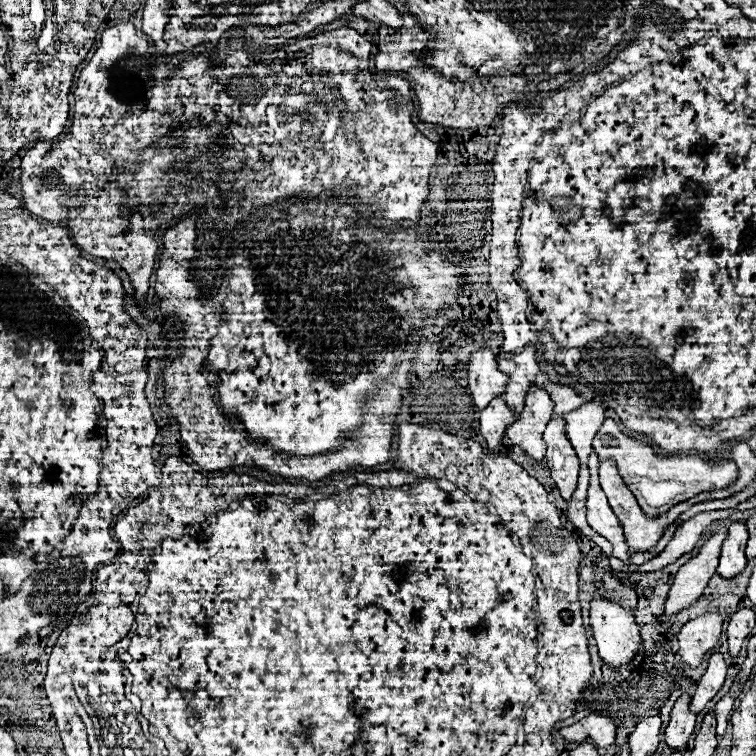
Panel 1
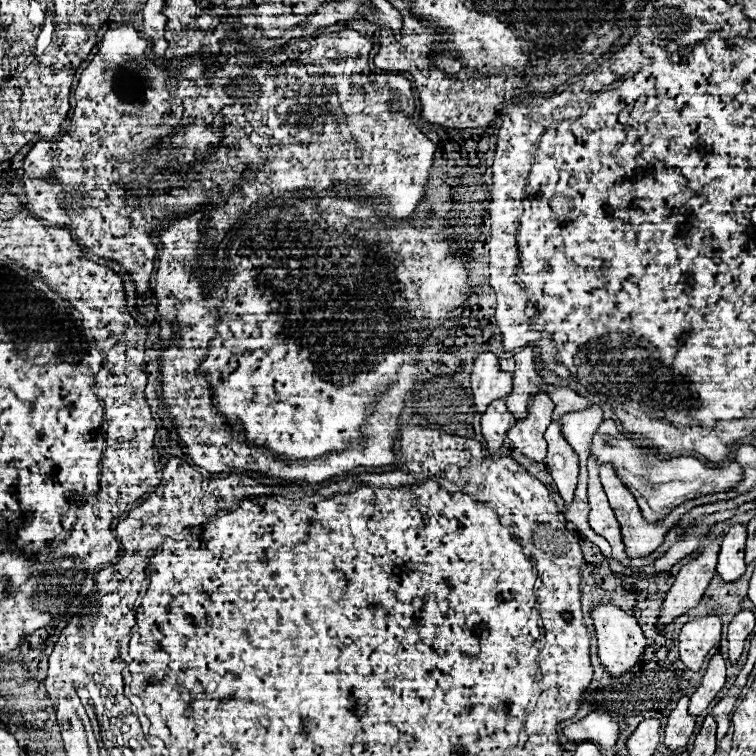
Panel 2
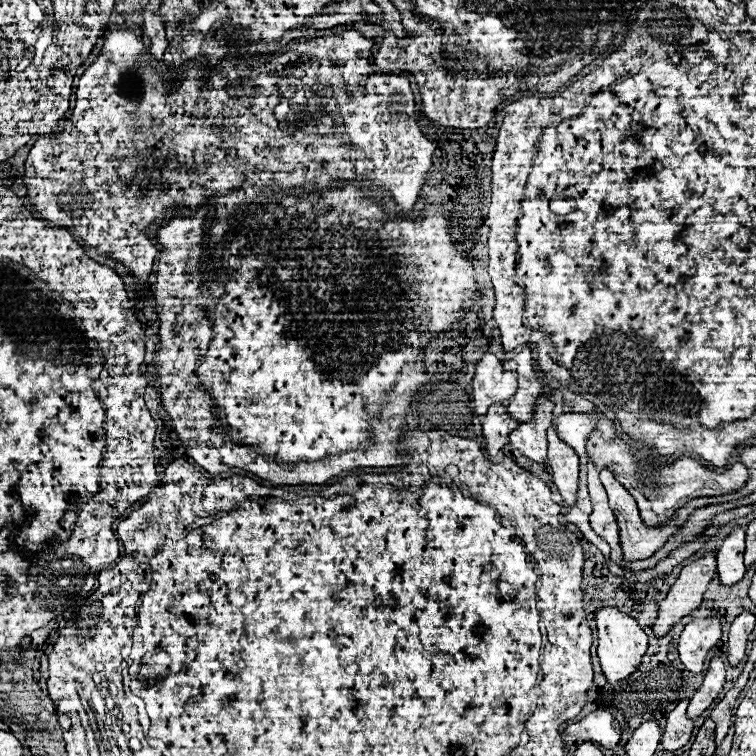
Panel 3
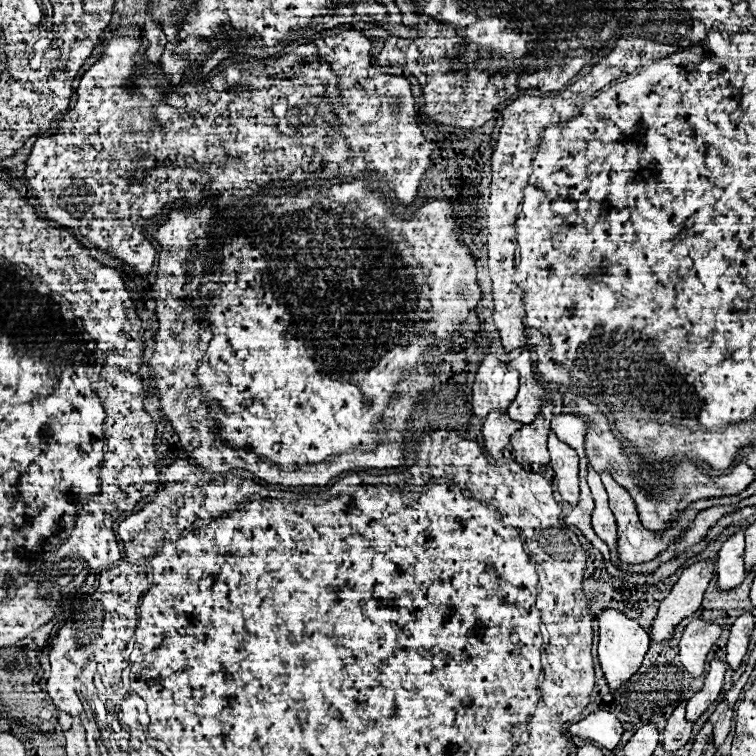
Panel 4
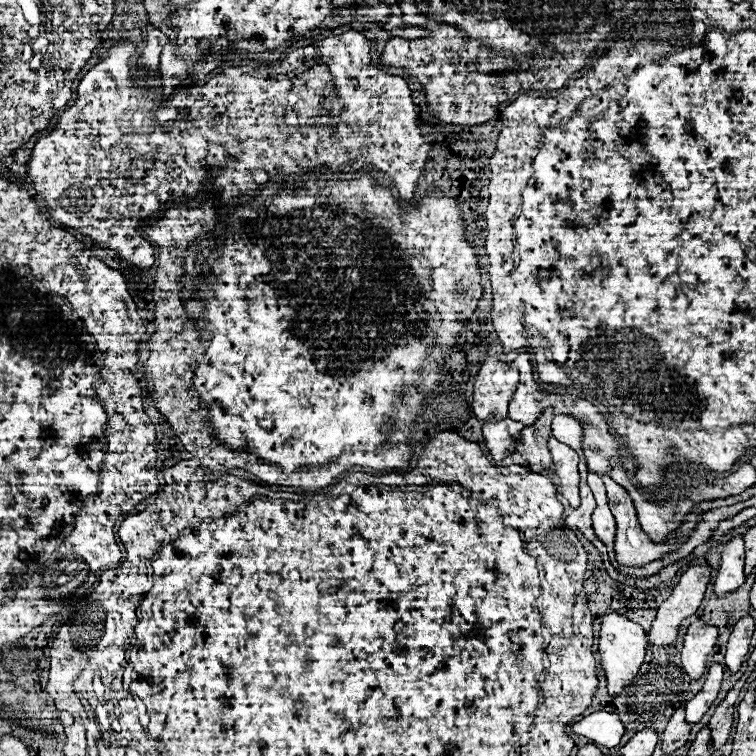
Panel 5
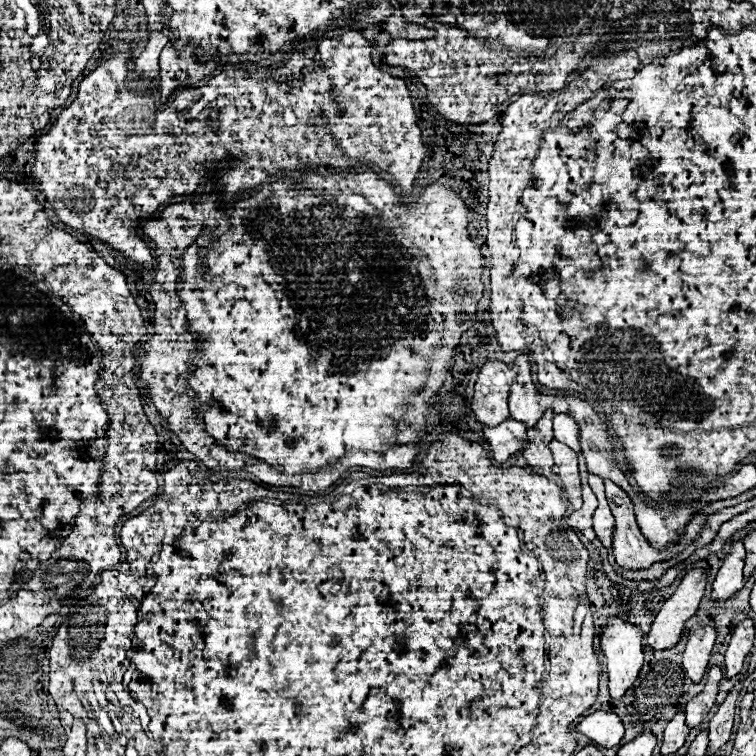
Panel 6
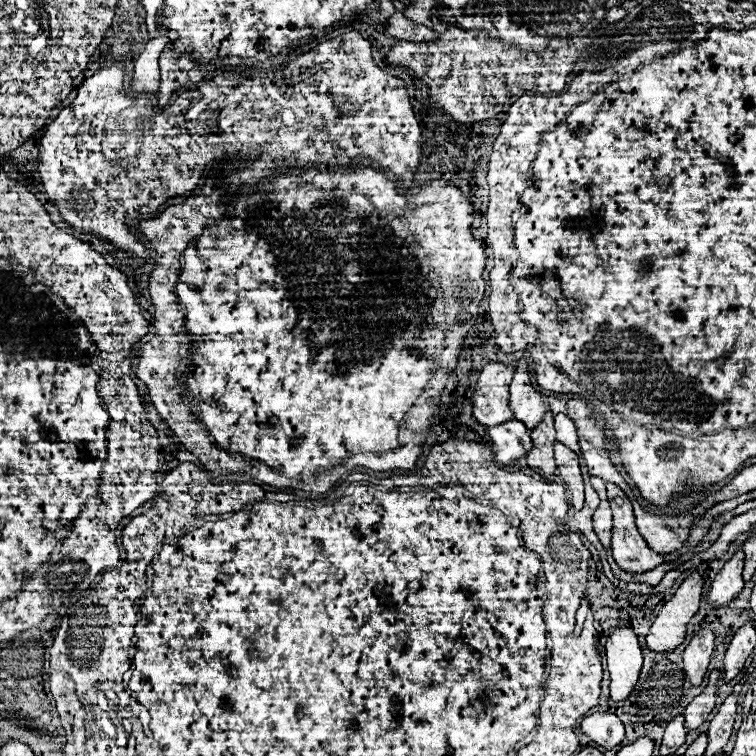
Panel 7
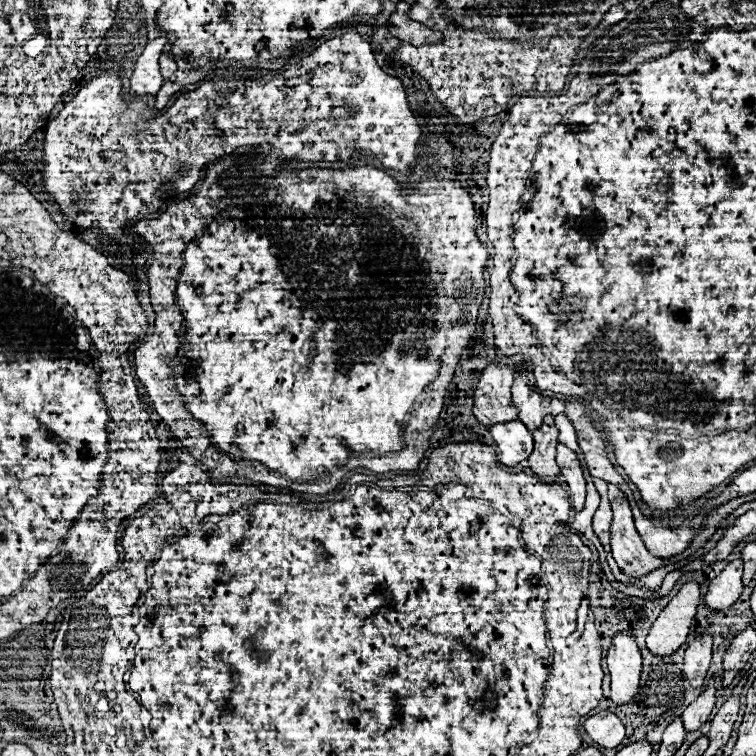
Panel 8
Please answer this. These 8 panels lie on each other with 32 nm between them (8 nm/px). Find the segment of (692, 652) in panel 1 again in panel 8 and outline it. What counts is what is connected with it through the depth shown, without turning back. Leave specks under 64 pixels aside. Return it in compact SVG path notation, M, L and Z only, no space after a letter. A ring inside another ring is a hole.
M702 632L688 644L684 652L684 674L694 688L702 686L710 666L710 658L712 658L712 636L708 632Z

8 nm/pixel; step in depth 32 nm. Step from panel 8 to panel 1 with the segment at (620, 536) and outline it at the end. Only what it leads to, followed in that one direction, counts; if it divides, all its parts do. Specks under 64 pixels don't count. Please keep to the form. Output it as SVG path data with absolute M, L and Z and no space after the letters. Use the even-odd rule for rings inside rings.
M600 460L600 484L602 484L604 494L608 496L608 502L610 502L612 510L616 512L618 520L620 520L622 526L624 526L624 534L626 534L626 540L628 540L632 552L642 552L642 550L646 550L646 548L652 548L652 546L660 540L664 528L666 528L668 524L672 524L672 522L676 520L676 516L680 514L678 510L674 512L674 510L670 508L668 512L664 512L664 514L656 516L656 518L646 516L644 510L638 506L634 494L628 490L628 486L624 484L624 480L618 476L618 468L616 468L616 462L614 462L614 460Z

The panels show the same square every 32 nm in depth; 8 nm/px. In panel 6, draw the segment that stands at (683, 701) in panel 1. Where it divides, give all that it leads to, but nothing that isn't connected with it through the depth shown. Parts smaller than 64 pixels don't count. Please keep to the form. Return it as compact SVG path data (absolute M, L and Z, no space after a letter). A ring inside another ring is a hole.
M678 712L666 726L664 730L664 738L662 738L662 754L674 754L680 746L684 746L686 738L688 738L690 728L684 722L684 712Z

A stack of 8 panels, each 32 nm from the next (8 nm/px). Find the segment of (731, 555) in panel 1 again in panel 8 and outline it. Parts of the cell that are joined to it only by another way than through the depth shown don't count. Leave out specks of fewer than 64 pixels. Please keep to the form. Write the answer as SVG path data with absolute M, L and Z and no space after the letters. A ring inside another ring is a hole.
M738 554L738 558L726 564L726 568L710 582L704 602L708 604L710 610L726 610L738 600L742 588L742 558Z

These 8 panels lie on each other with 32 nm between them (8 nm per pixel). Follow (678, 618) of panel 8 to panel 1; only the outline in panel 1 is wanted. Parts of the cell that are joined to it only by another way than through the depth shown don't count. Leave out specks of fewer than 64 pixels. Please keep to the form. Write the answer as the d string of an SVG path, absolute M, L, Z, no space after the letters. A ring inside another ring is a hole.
M718 526L714 532L710 532L708 540L700 546L698 554L690 558L684 566L680 566L672 582L672 588L668 592L664 620L668 620L670 614L680 612L682 608L688 608L704 592L708 580L716 574L718 556L726 536L728 536L728 528Z

